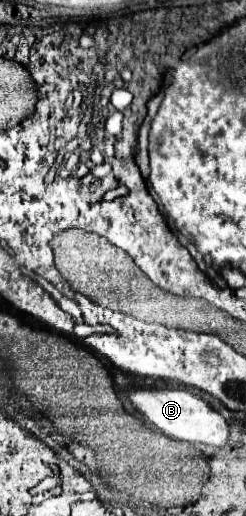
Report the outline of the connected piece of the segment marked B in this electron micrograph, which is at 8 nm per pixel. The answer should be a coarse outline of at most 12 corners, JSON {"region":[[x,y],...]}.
{"region":[[135,389],[129,399],[167,437],[217,449],[227,421],[185,389]]}

